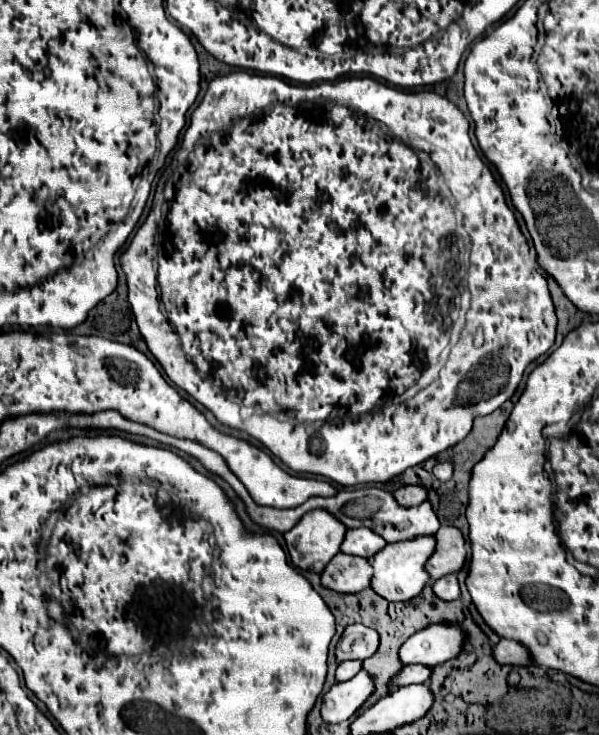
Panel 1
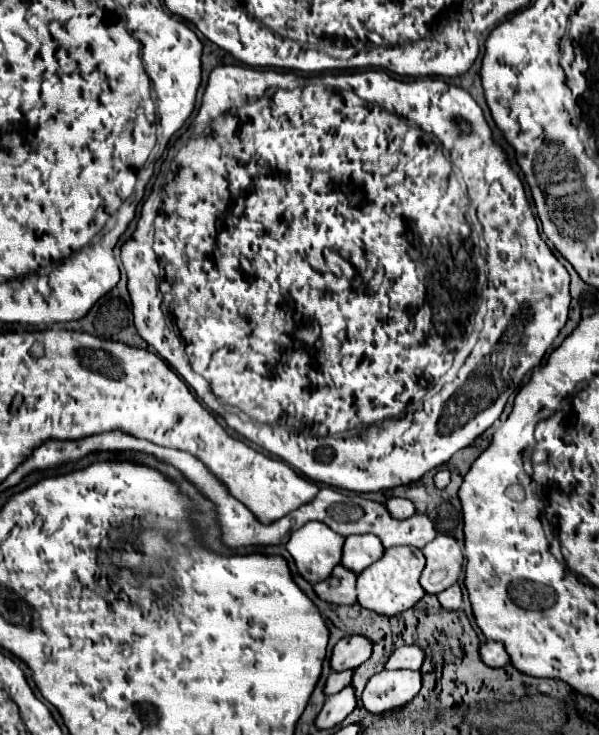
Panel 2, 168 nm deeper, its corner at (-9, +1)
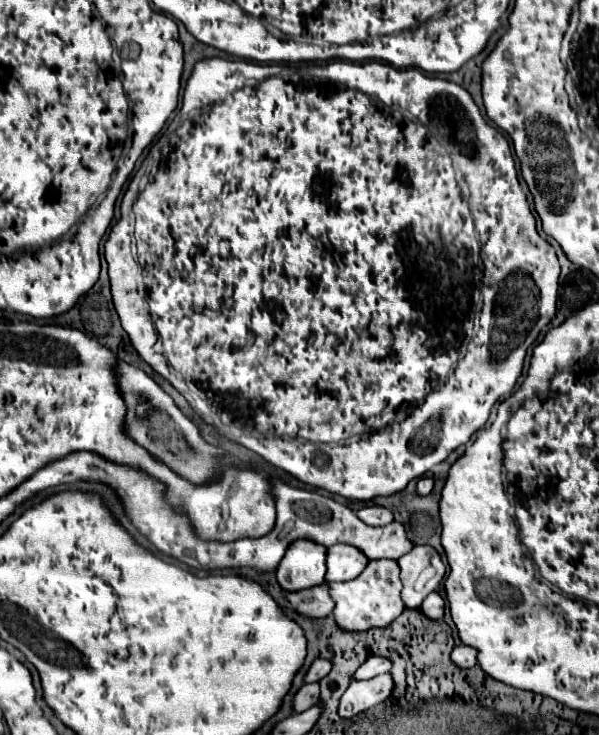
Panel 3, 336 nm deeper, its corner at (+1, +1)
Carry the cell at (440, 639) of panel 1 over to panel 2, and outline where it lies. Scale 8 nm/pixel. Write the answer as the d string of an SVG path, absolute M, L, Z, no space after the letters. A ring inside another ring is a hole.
M404 645L392 653L386 669L420 669L426 659L426 651L420 645Z

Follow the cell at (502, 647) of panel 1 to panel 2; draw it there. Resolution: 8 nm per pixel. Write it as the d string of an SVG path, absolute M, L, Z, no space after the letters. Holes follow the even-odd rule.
M486 641L482 645L482 661L490 667L504 667L510 663L510 655L504 649L504 643Z

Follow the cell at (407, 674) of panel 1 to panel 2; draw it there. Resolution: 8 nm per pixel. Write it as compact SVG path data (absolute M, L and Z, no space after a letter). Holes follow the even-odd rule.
M386 669L368 681L362 693L362 703L370 713L384 713L410 703L412 697L418 695L420 687L422 687L420 671Z

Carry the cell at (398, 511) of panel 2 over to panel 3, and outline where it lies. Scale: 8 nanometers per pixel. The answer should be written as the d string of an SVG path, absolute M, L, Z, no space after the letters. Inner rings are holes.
M364 507L356 513L356 517L370 527L382 527L392 521L392 511L386 507Z

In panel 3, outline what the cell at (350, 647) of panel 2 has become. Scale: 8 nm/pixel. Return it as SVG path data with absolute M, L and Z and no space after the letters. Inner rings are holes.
M316 659L316 661L310 665L310 669L306 671L304 683L316 683L316 681L320 681L320 679L328 673L328 669L330 669L330 661Z

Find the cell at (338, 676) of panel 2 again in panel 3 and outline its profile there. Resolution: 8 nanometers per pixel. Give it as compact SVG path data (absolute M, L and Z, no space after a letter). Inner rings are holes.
M310 683L310 685L302 685L296 695L294 695L294 703L292 703L292 711L294 713L302 713L310 707L314 707L318 703L320 697L320 685L318 683Z

